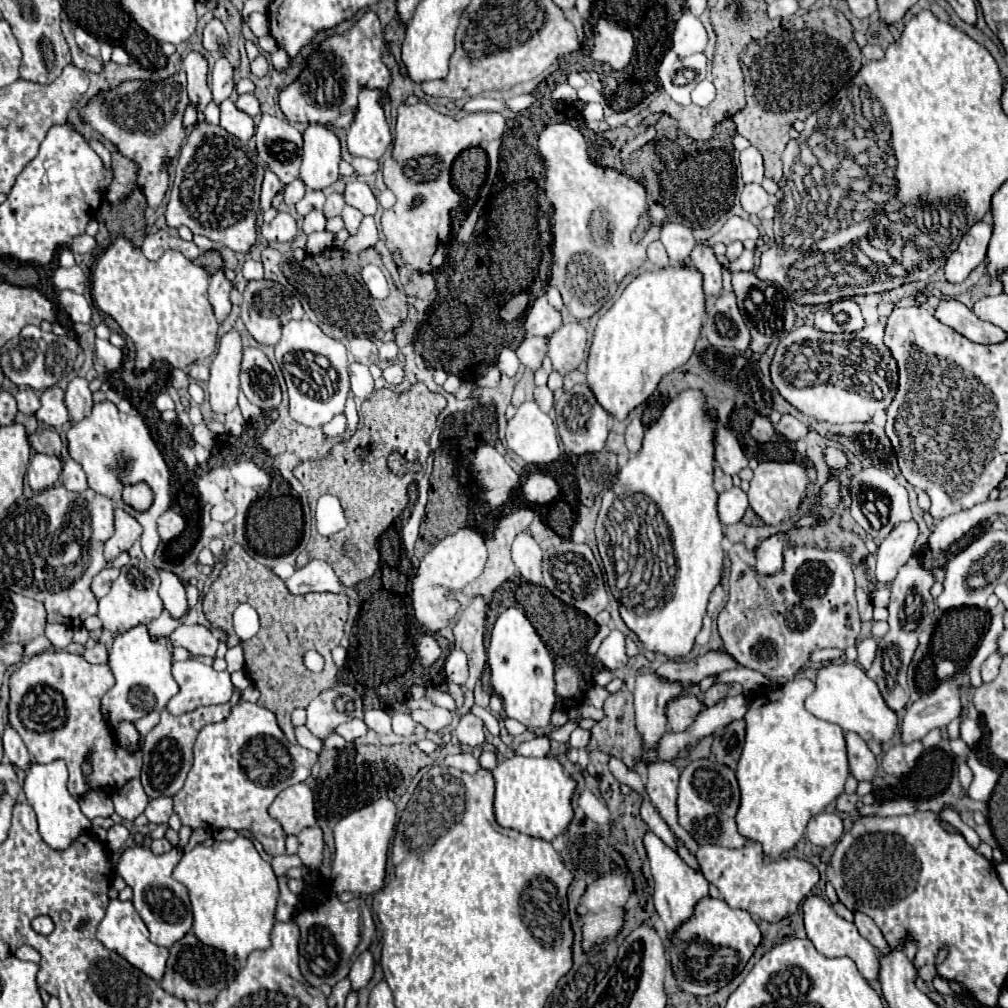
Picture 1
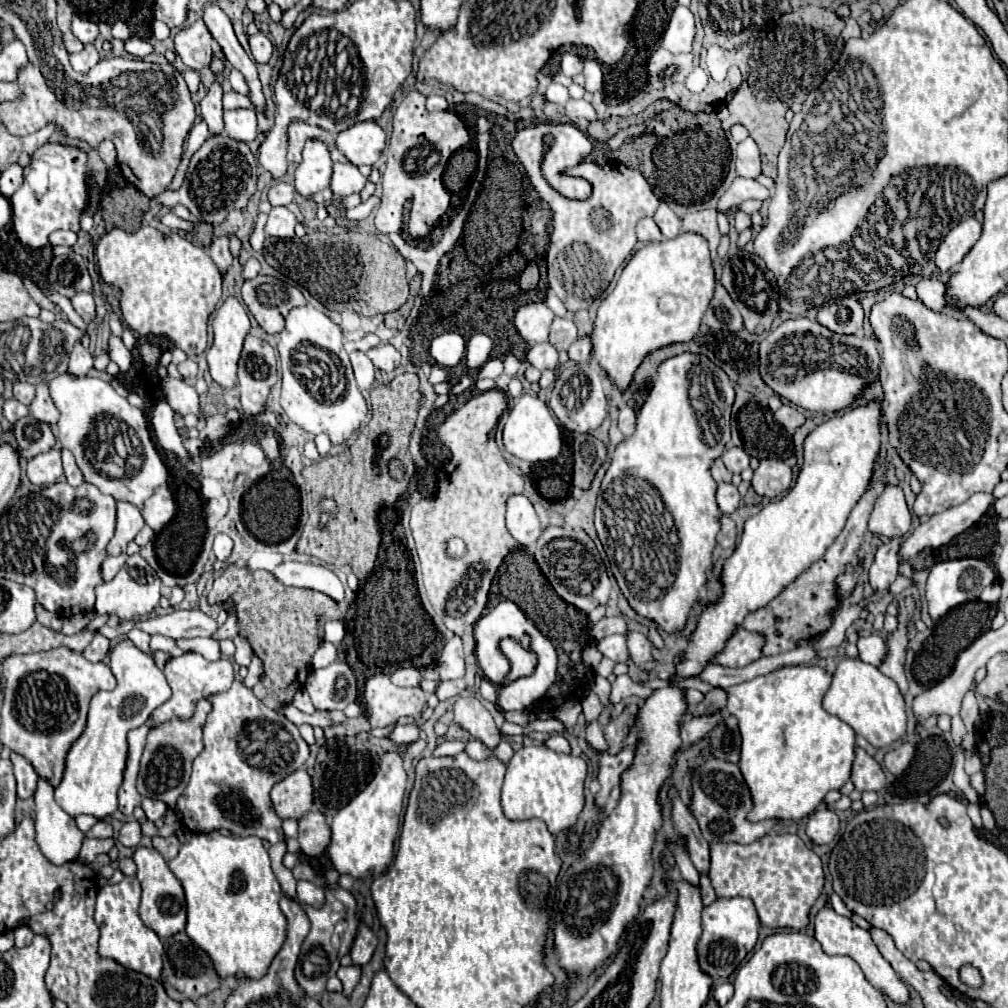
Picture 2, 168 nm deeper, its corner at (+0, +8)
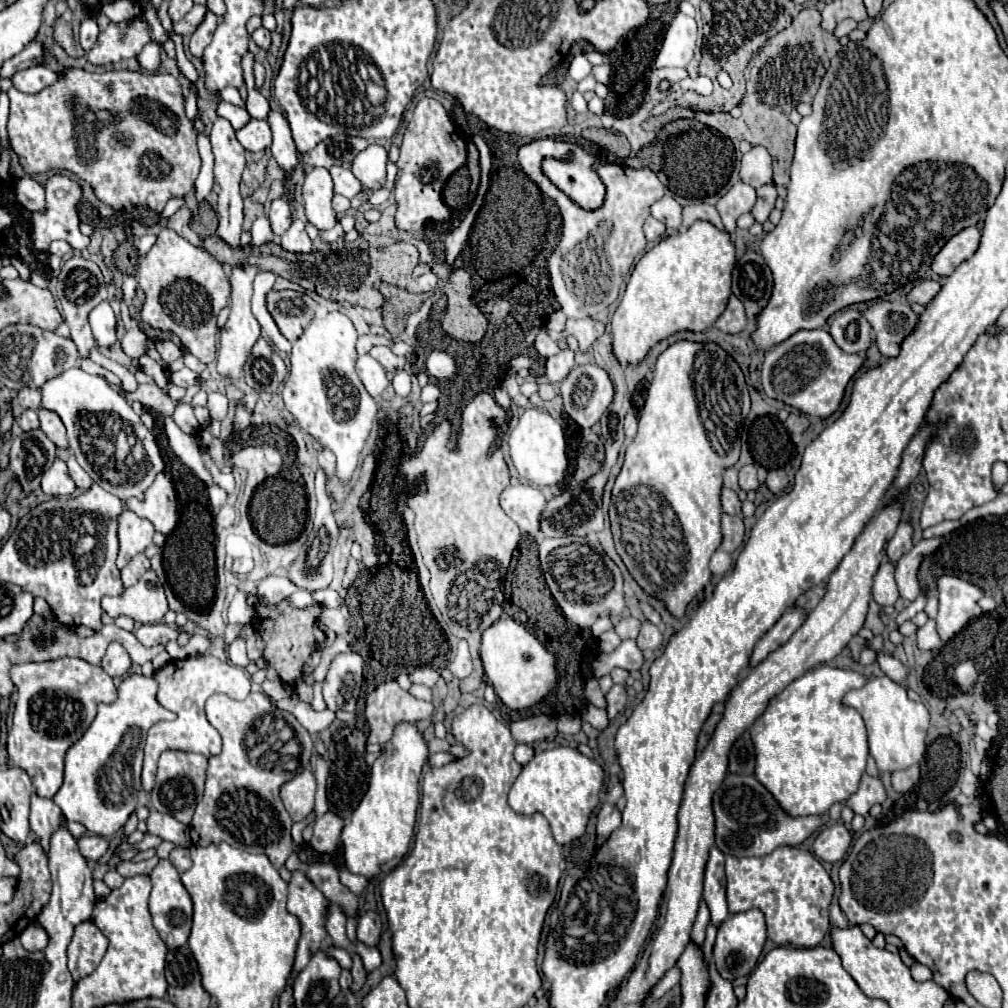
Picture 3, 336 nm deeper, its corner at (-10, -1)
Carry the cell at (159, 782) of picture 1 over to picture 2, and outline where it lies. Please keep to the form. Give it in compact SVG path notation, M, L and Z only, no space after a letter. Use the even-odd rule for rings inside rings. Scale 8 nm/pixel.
M201 700L195 708L195 714L191 720L171 720L157 728L153 728L147 736L145 750L141 756L141 768L137 778L137 792L147 798L155 798L165 802L169 808L177 802L177 796L185 790L189 776L191 776L191 762L201 752L201 728L205 724L205 718L211 710L211 704L207 700Z

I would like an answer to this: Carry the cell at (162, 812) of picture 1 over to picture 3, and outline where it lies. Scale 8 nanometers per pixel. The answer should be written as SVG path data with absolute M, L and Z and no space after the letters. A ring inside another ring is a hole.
M151 811L149 819L147 819L147 833L151 835L159 835L165 841L171 841L179 847L189 847L189 831L183 823L179 823L175 817L159 813L159 811Z

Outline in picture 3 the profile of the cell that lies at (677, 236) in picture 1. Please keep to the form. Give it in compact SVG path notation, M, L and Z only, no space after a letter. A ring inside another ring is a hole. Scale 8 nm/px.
M663 197L651 207L651 215L667 225L669 233L681 231L681 205L673 197Z

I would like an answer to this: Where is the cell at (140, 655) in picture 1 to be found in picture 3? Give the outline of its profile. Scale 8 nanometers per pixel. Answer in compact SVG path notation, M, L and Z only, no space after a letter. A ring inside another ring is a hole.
M129 673L119 683L119 699L111 705L101 703L87 733L67 751L65 781L53 797L67 821L79 821L89 833L101 837L117 833L127 823L141 791L141 761L147 731L161 719L175 719L175 713L157 701L157 691L155 677Z

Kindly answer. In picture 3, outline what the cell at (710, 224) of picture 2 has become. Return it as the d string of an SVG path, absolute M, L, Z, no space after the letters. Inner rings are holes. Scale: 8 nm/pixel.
M693 205L693 207L685 207L683 209L683 227L691 227L695 221L709 221L713 223L717 229L723 229L723 223L719 219L719 213L715 207L711 205Z

